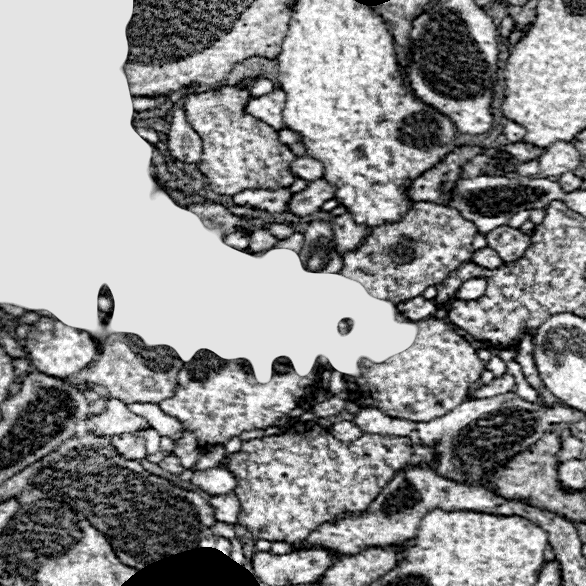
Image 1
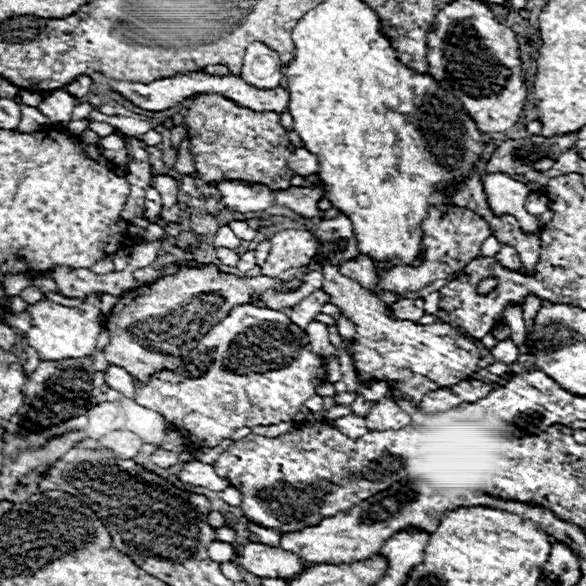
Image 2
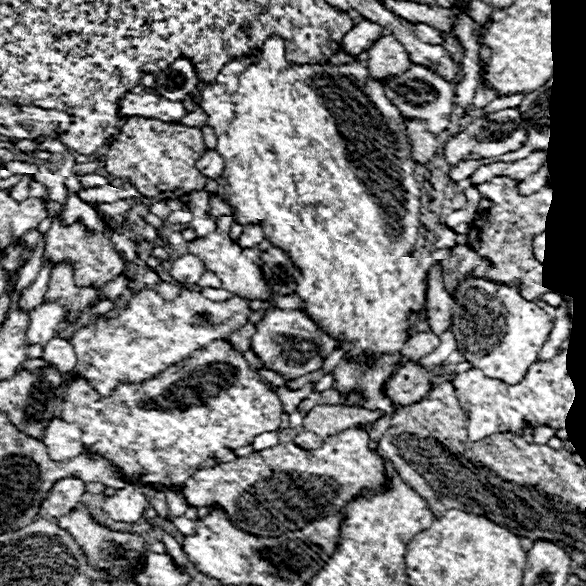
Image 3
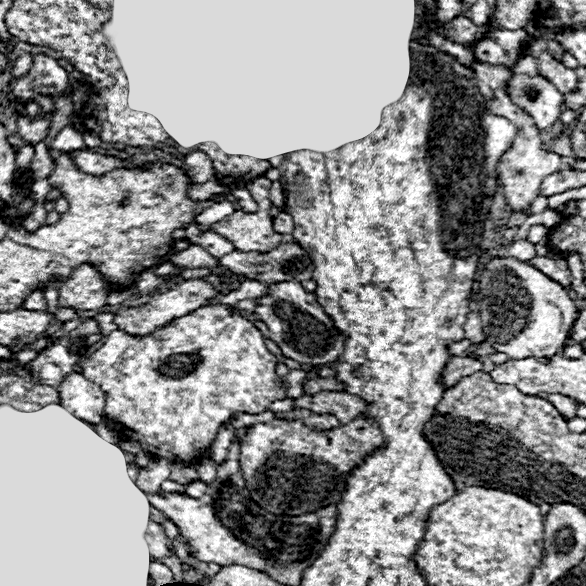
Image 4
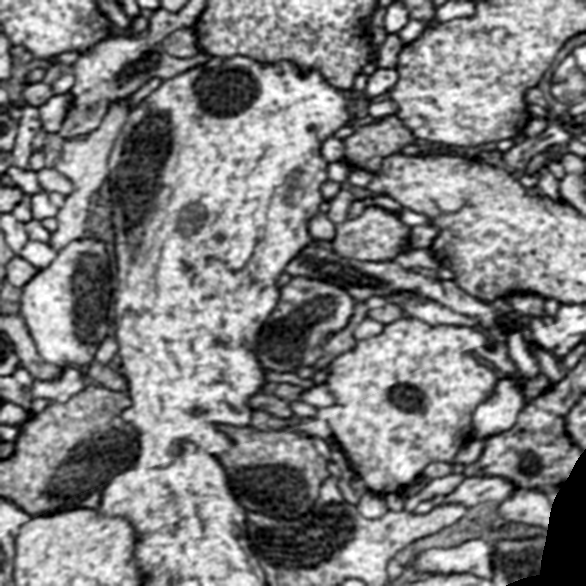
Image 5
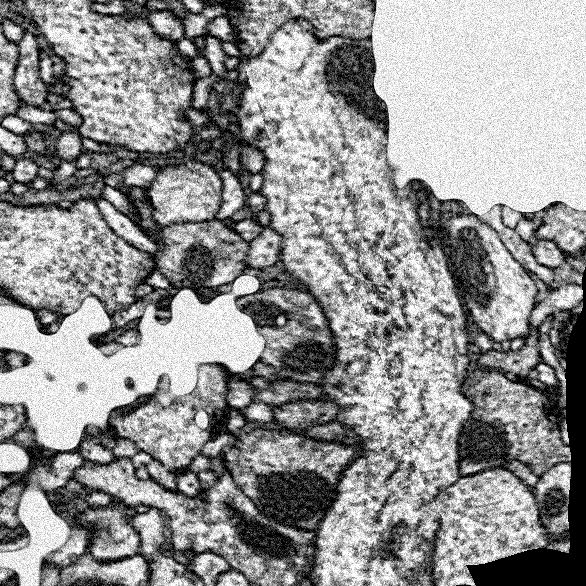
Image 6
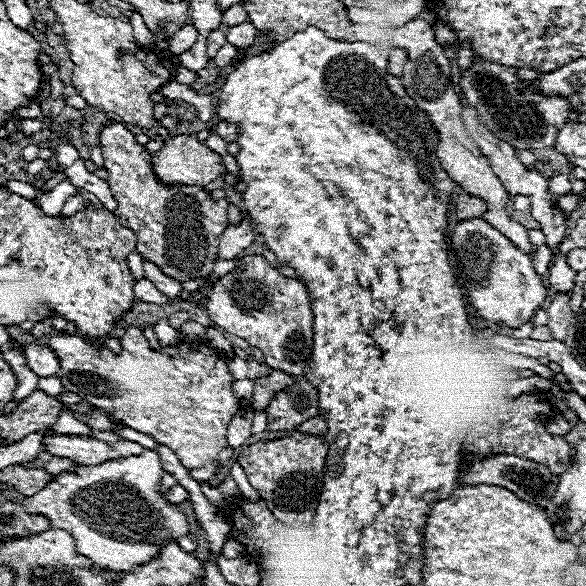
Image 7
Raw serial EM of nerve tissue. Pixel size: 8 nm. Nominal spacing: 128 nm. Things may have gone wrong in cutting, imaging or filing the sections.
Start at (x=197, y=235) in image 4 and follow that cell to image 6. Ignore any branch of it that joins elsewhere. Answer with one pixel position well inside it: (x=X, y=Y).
(x=121, y=224)

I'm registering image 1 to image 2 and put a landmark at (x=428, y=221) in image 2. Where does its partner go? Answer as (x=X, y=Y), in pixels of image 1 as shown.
(x=417, y=223)

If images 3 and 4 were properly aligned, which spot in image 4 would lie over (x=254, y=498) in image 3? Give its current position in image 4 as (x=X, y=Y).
(x=268, y=480)

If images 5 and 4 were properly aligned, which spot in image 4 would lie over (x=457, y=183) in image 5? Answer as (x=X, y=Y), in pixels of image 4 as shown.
(x=142, y=185)

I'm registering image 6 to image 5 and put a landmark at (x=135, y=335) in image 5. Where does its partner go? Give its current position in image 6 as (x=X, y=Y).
(x=448, y=323)

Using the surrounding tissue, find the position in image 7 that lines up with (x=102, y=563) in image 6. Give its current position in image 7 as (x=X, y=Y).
(x=92, y=544)

